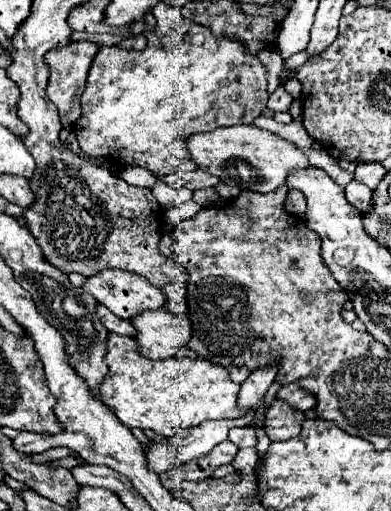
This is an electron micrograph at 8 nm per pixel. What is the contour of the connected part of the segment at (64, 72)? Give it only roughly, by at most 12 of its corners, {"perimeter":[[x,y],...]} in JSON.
{"perimeter":[[70,41],[46,53],[46,95],[70,127],[100,45]]}

